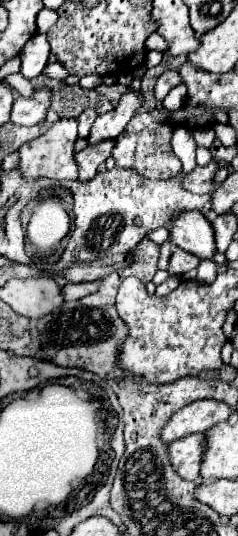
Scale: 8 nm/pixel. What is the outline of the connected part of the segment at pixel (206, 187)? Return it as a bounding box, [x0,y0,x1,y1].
[182,161,222,193]

